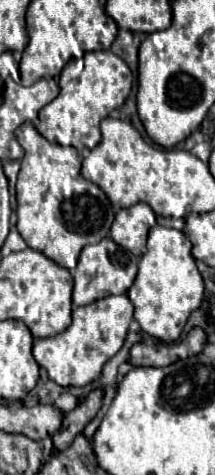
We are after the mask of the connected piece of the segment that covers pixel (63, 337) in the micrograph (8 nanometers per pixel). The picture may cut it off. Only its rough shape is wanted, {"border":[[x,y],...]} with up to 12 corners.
{"border":[[125,294],[73,310],[33,356],[59,386],[85,386],[121,350]]}

